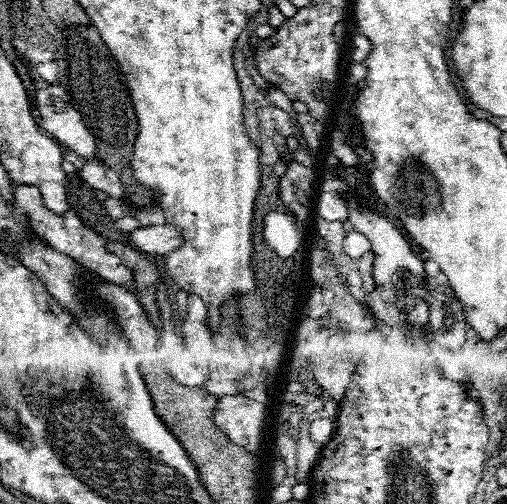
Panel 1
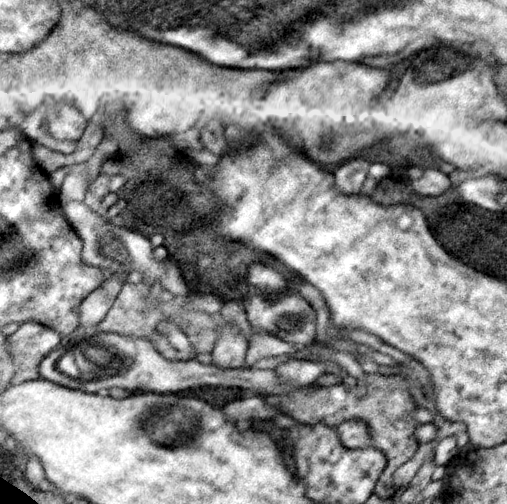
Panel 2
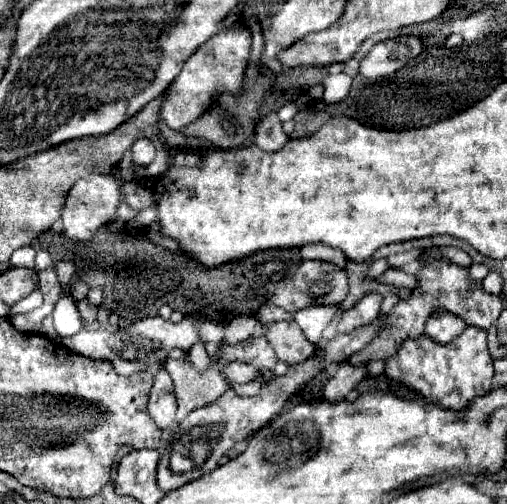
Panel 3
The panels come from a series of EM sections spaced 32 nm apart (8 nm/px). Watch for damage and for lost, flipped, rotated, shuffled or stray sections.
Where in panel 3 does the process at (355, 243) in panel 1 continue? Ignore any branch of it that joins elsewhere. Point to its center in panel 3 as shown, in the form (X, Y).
(236, 372)

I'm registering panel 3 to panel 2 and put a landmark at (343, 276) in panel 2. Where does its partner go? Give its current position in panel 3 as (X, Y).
(329, 216)

